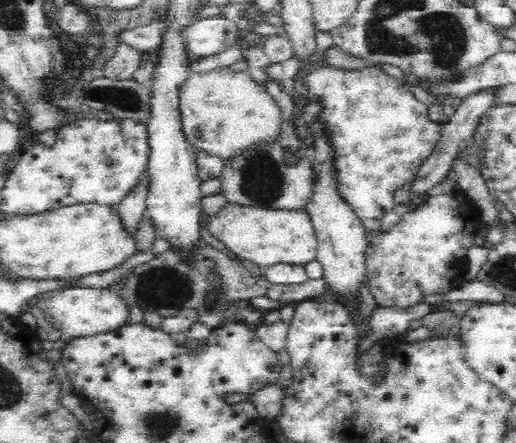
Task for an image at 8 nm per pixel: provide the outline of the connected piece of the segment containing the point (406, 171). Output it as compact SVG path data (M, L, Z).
M377 65L355 70L317 67L304 75L302 84L323 107L319 120L330 127L337 157L339 192L359 217L367 234L372 235L380 230L384 215L395 207L395 191L415 179L420 166L436 149L442 126L431 120L427 106L415 98L409 87Z

